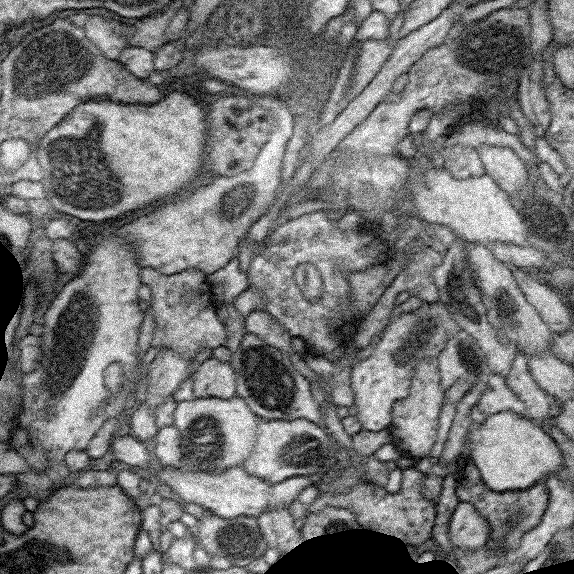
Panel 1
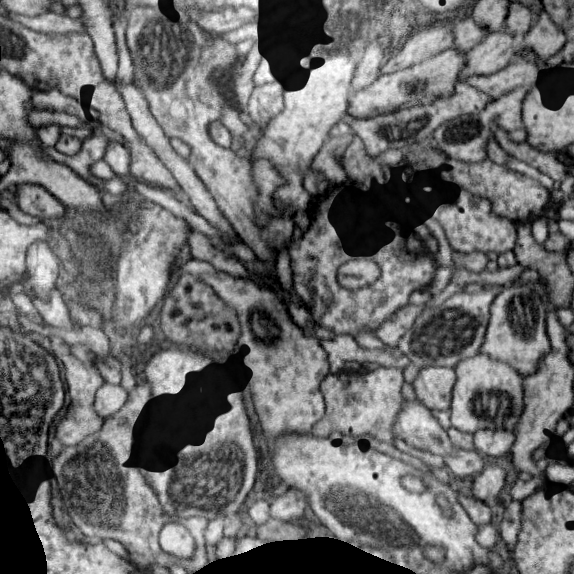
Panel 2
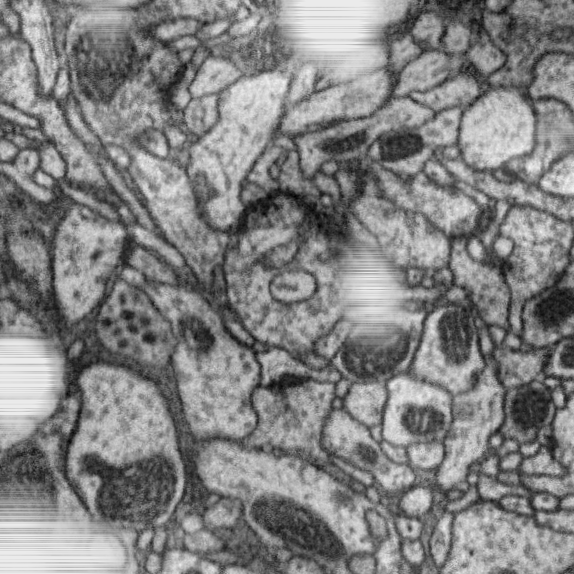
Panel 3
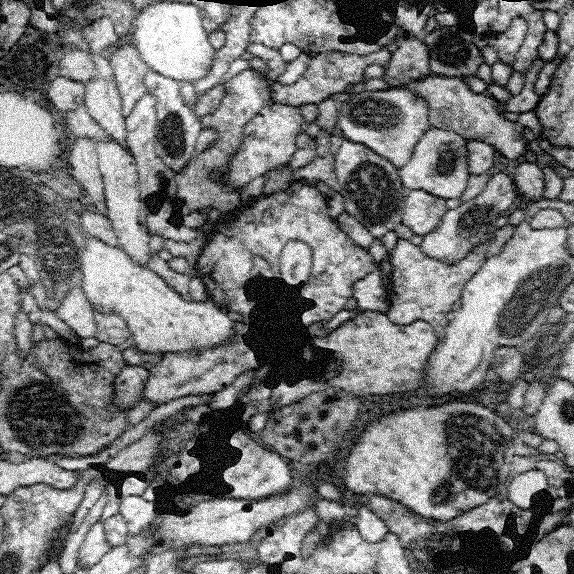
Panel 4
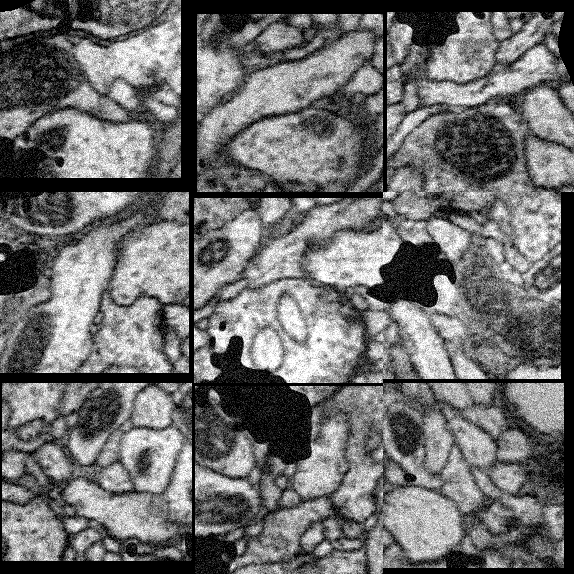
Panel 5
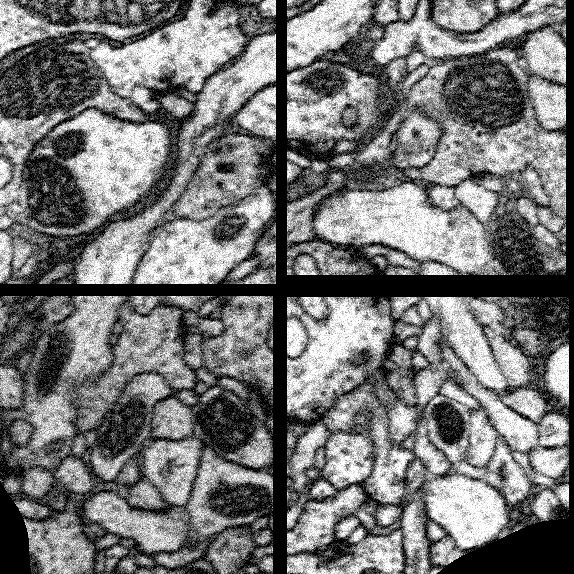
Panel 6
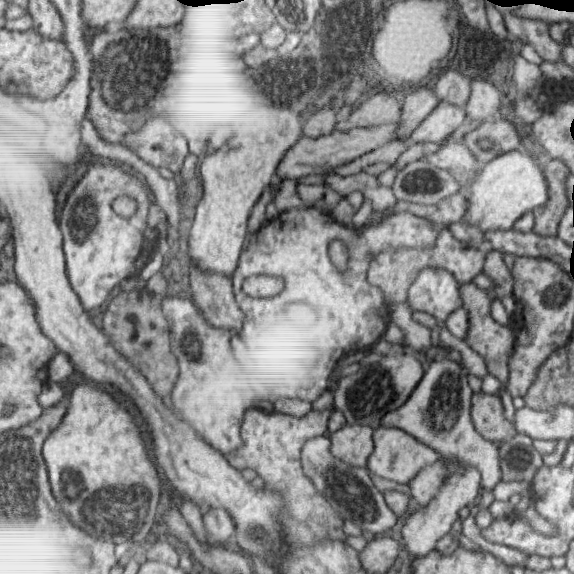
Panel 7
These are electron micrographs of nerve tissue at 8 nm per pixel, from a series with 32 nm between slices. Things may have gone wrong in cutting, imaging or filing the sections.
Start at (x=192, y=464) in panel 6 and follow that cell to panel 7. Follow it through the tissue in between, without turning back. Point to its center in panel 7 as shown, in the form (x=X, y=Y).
(x=398, y=457)

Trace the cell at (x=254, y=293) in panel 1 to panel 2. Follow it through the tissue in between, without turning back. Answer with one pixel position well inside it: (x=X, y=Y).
(x=365, y=339)

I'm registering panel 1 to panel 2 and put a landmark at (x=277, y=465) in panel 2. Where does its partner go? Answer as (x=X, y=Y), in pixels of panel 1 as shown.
(x=105, y=240)

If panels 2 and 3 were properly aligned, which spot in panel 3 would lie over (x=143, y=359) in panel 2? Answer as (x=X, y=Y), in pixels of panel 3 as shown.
(x=76, y=367)

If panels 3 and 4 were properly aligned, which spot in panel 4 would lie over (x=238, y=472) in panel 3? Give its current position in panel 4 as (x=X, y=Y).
(x=470, y=347)

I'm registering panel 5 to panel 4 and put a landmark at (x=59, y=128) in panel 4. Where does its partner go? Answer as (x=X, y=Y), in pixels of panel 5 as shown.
(x=515, y=413)

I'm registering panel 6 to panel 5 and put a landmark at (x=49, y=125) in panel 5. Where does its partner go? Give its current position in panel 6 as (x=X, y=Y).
(x=69, y=130)

